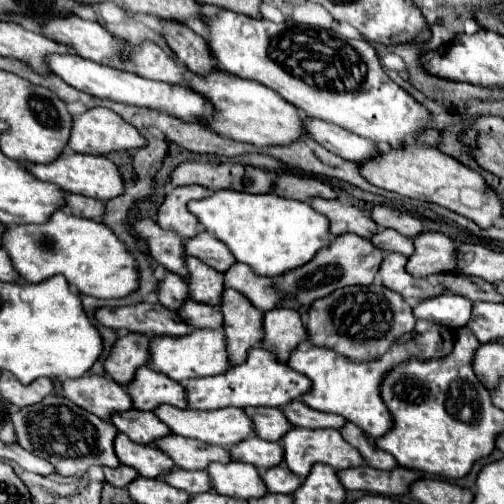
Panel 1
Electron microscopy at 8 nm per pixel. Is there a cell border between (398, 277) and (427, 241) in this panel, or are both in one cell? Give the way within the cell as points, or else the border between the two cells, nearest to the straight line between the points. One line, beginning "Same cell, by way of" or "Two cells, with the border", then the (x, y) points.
Two cells, with the border (407, 257), (406, 270), (412, 276), (415, 276), (416, 278), (430, 279)

